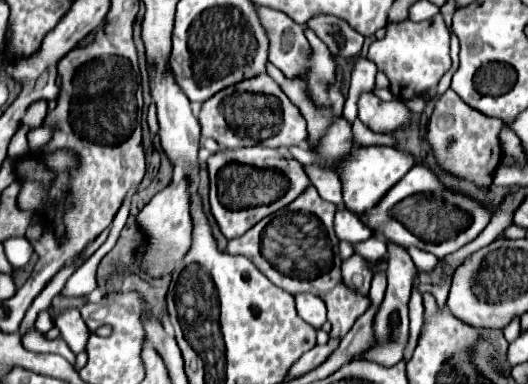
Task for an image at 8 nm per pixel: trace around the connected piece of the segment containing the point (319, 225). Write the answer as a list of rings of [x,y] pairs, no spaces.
[[[310,184],[298,196],[298,200],[278,210],[278,214],[266,216],[256,226],[252,226],[242,238],[228,240],[226,252],[232,256],[246,256],[276,286],[294,296],[308,292],[322,298],[328,306],[328,322],[332,324],[330,338],[342,340],[356,322],[356,318],[370,308],[370,296],[348,288],[342,280],[342,258],[338,248],[340,240],[334,232],[334,212],[336,206],[322,200]]]

